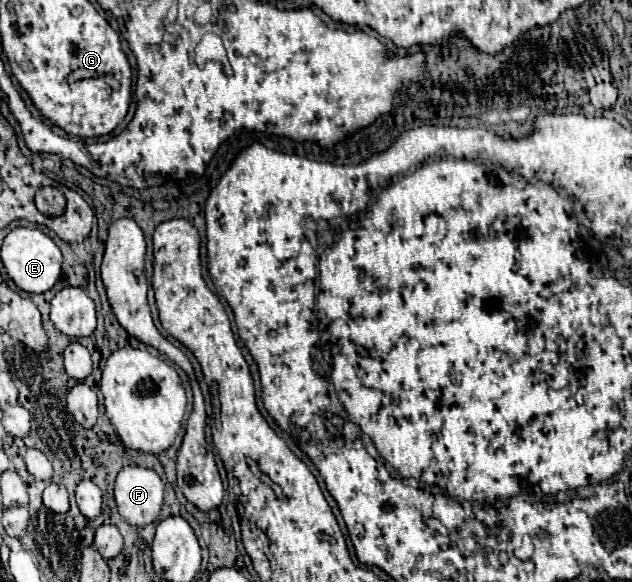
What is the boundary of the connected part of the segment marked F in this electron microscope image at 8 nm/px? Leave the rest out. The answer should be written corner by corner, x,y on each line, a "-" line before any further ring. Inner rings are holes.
125,466
117,474
115,504
125,522
135,528
153,524
161,512
163,482
155,470

